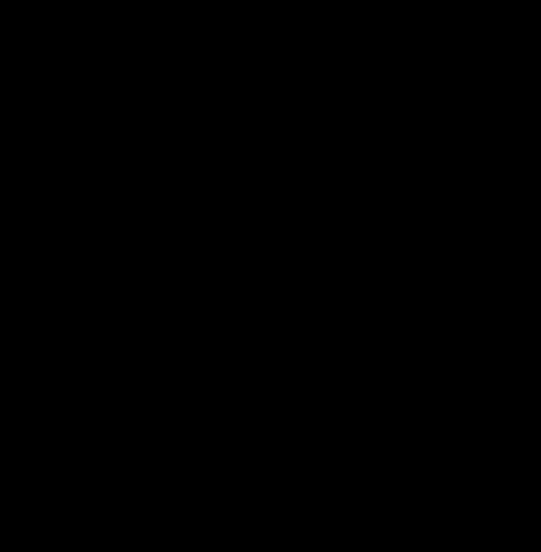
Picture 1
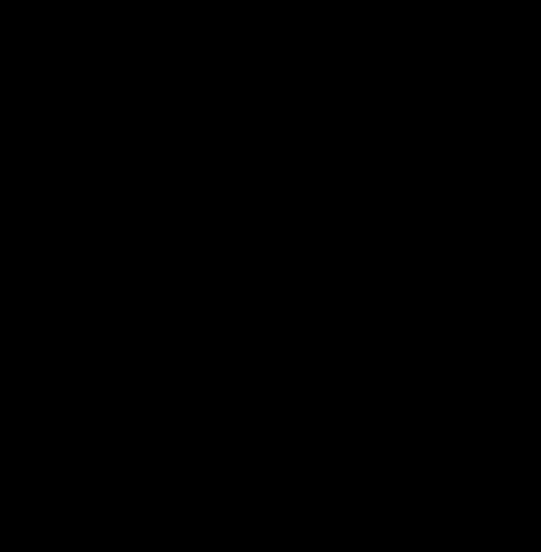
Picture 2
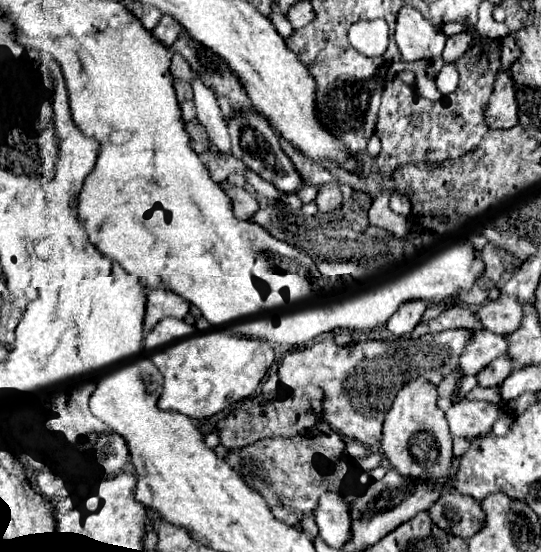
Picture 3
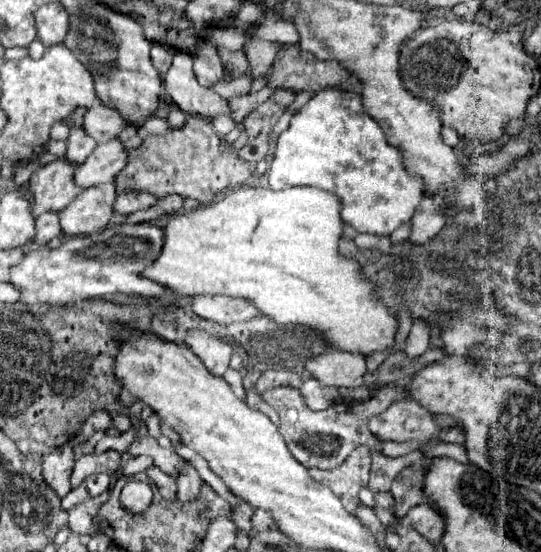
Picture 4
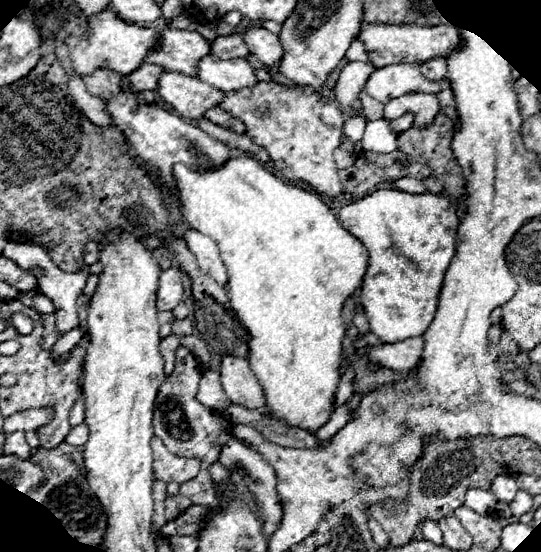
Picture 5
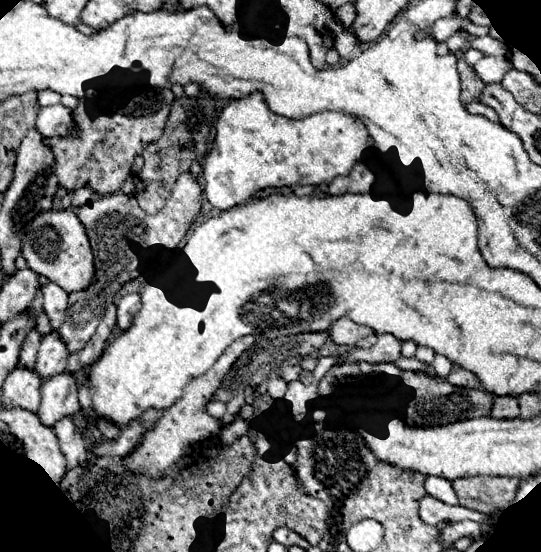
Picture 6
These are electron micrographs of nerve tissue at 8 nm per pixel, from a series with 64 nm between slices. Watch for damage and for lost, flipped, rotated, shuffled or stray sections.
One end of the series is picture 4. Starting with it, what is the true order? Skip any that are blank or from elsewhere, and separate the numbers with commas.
4, 5, 3, 6

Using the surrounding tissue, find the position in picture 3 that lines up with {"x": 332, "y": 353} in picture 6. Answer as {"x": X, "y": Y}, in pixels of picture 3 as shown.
{"x": 272, "y": 199}

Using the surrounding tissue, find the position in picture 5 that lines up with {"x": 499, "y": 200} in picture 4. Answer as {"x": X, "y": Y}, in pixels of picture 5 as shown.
{"x": 481, "y": 395}

